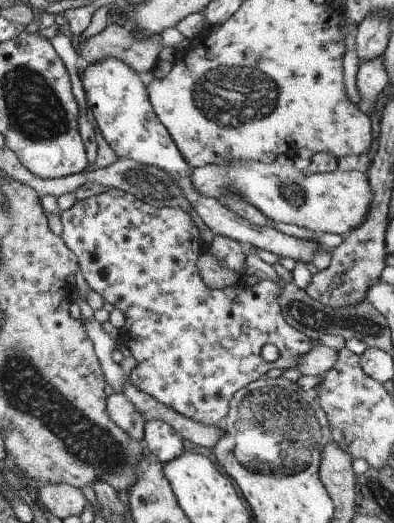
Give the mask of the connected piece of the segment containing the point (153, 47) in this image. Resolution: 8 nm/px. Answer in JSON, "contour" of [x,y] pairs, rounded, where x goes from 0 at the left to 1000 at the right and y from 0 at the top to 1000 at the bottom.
{"contour":[[[277,44],[254,63],[226,73],[201,71],[195,78],[206,117],[231,122],[292,109],[338,128],[348,140],[388,134],[406,101],[421,92],[414,78],[343,75],[332,57],[315,54],[310,44]]]}

